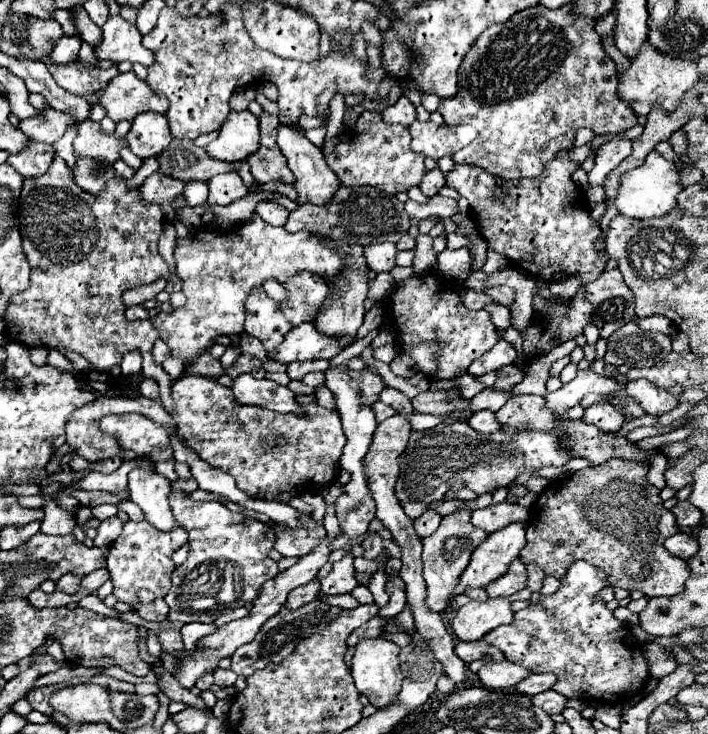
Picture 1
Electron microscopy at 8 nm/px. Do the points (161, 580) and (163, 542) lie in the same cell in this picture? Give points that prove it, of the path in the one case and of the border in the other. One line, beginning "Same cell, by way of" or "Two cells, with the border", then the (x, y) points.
Same cell, by way of (146, 550)

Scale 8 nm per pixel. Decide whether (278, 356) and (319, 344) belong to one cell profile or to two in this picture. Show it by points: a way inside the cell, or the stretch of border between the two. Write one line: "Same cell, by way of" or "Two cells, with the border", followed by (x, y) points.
Same cell, by way of (291, 349)

